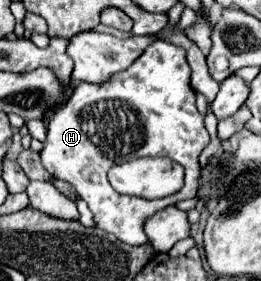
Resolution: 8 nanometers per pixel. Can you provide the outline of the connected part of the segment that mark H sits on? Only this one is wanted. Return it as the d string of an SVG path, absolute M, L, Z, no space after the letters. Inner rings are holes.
M155 40L127 70L119 72L115 80L77 86L71 100L49 120L49 134L39 156L49 176L71 184L89 204L97 228L115 234L125 244L139 246L147 242L143 224L149 216L179 200L195 198L199 186L199 156L207 144L209 132L195 106L191 68L185 52L179 46ZM151 154L173 154L167 158L185 168L185 186L177 194L145 200L119 194L111 188L107 180L111 166Z

